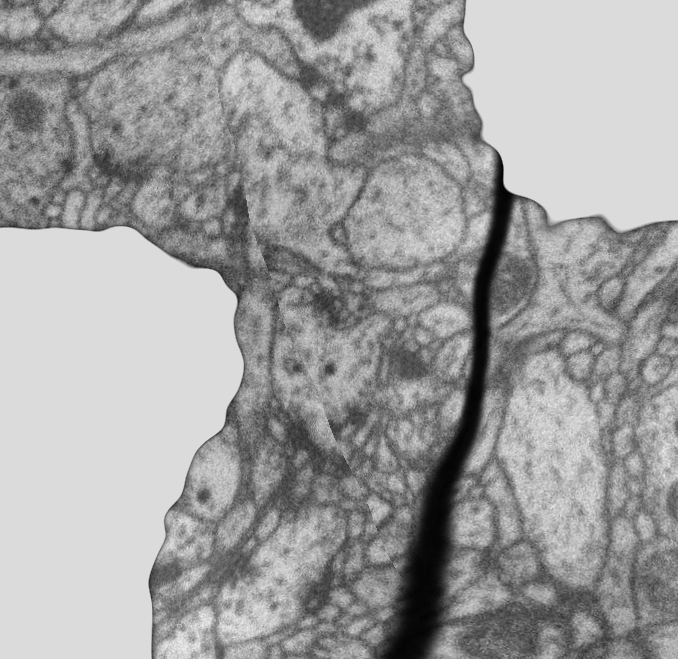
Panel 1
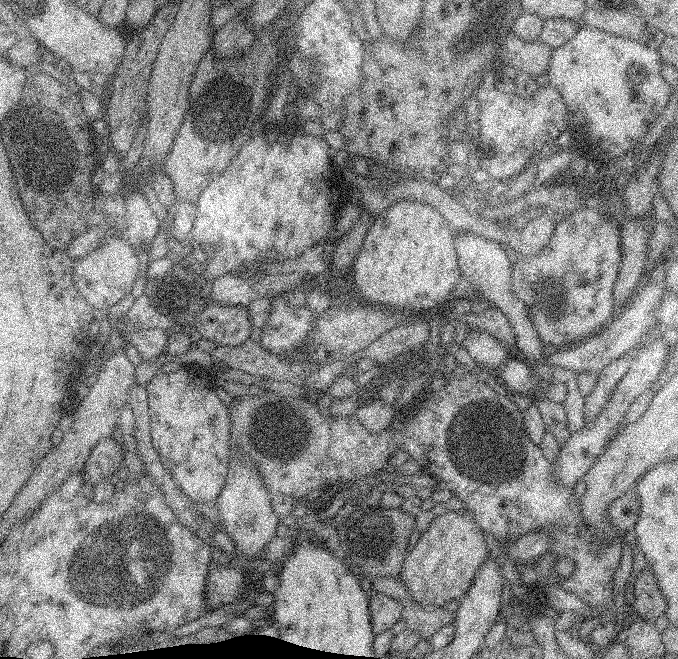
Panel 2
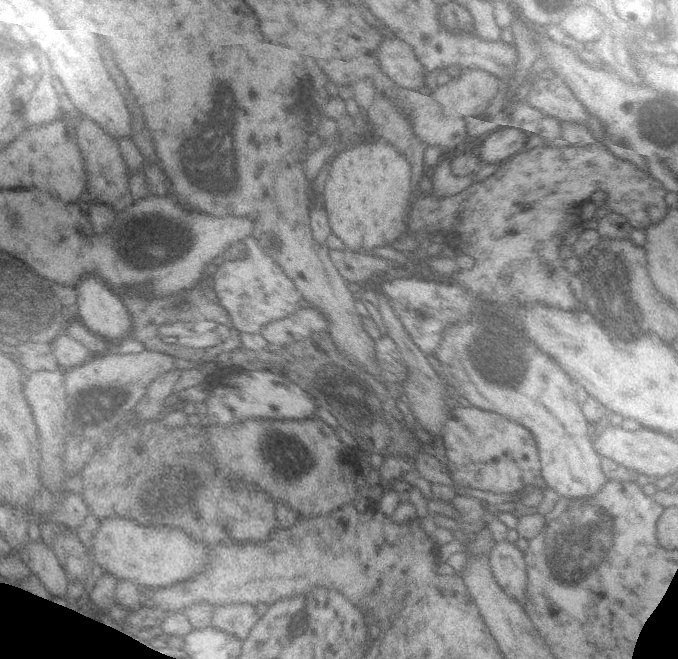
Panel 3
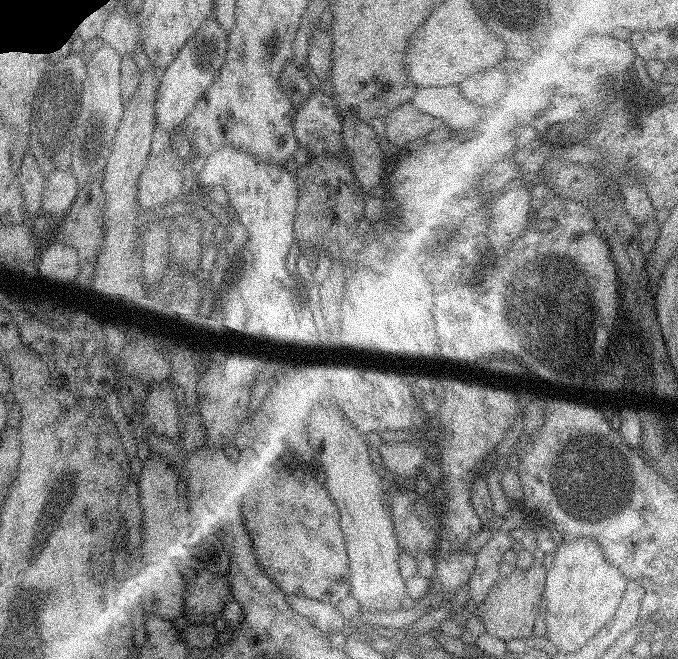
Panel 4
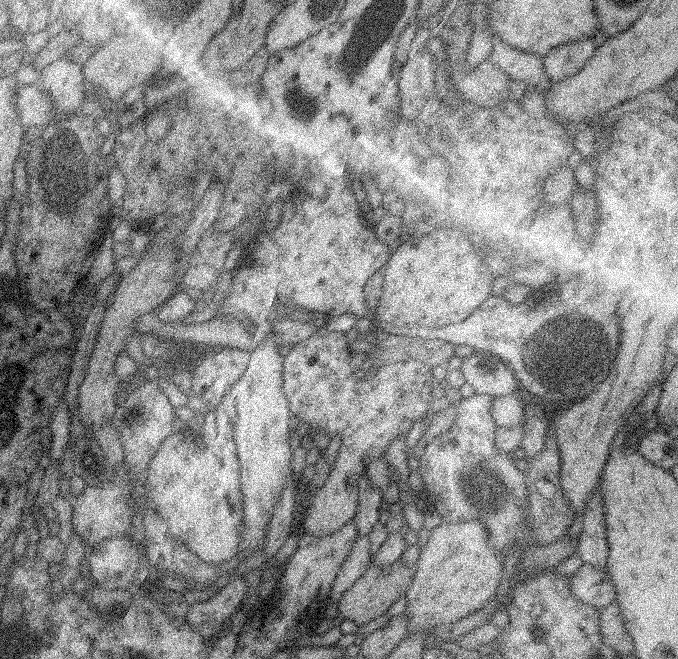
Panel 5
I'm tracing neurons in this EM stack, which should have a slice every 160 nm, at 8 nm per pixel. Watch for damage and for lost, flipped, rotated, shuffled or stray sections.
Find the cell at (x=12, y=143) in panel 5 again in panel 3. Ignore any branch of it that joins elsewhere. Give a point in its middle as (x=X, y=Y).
(x=442, y=644)

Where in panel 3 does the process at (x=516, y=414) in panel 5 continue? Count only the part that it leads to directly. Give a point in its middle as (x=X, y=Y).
(x=307, y=27)

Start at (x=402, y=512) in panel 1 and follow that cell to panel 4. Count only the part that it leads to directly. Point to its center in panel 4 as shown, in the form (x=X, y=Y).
(x=510, y=609)

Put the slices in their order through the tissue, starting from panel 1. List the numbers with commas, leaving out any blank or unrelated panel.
1, 5, 4, 2, 3

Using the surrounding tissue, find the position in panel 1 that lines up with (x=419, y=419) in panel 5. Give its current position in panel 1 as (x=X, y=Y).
(x=385, y=382)

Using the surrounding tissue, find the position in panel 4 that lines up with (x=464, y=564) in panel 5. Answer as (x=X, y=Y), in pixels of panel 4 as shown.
(x=590, y=564)

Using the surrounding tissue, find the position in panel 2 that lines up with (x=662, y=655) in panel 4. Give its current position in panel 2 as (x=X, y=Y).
(x=510, y=625)

